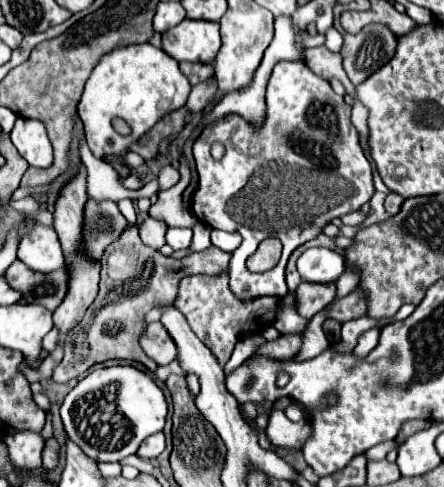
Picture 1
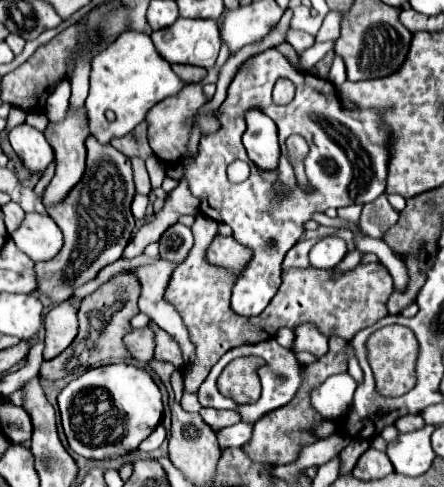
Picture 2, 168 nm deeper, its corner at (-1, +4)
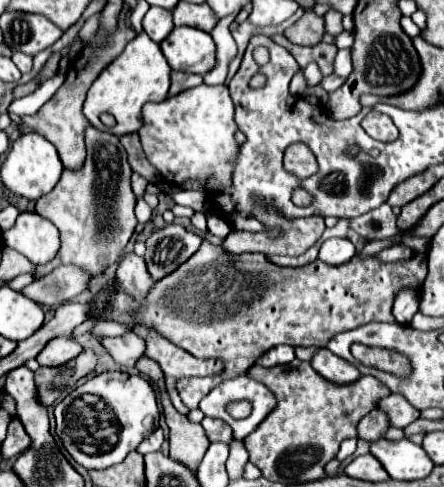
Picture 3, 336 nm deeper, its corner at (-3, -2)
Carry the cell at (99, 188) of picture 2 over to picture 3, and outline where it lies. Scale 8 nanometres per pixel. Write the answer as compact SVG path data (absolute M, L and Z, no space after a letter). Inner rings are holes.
M96 128L86 130L86 162L78 172L62 172L60 182L52 192L36 200L36 212L60 230L62 248L56 258L44 266L38 266L38 274L48 274L56 266L80 266L92 276L100 276L110 264L116 264L126 244L130 242L138 224L134 216L136 196L130 188L130 164L126 150L114 134L100 132Z

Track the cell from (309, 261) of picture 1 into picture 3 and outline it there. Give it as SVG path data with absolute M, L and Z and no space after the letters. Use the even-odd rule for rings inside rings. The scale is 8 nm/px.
M330 238L322 242L318 258L330 266L340 266L350 262L354 254L356 254L356 248L348 238Z

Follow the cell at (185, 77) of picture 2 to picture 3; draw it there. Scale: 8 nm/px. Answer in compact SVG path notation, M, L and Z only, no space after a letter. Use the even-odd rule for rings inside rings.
M172 72L172 74L170 74L170 80L172 80L170 96L176 96L176 94L180 94L182 90L200 86L200 84L204 82L202 76L196 76L196 74L184 74L184 72Z

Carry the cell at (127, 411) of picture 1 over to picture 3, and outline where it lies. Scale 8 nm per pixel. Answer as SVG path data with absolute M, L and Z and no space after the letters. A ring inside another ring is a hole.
M104 372L74 388L58 402L54 416L56 434L68 454L88 470L102 470L122 462L128 452L134 452L138 444L158 428L160 410L156 392L148 380L126 372Z

